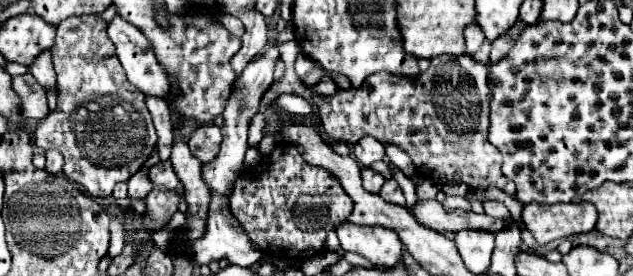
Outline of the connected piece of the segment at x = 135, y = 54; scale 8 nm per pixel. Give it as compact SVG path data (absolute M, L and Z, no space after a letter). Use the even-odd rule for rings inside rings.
M119 16L109 22L107 34L117 48L117 56L125 68L127 80L145 94L167 96L169 80L163 68L157 64L149 40L135 26L131 26L131 22Z

